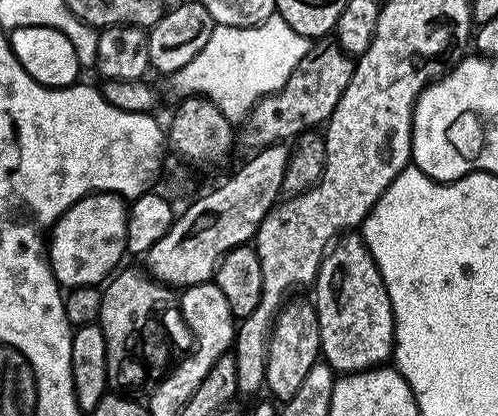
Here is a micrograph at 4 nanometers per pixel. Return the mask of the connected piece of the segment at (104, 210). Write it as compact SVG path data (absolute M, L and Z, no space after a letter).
M95 192L77 200L54 223L48 236L48 255L50 268L63 289L101 285L123 263L122 256L127 255L127 207L127 201L115 192Z

